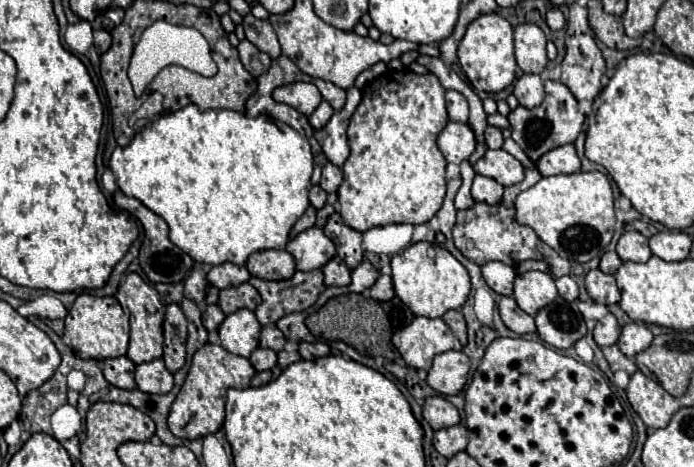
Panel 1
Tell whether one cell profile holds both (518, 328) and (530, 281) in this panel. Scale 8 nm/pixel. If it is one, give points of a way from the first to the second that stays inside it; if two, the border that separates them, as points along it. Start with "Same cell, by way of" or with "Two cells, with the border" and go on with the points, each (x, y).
Two cells, with the border (513, 297), (516, 300), (517, 306), (519, 306), (519, 308), (521, 308), (523, 312), (526, 312), (527, 314), (530, 314), (534, 317)

